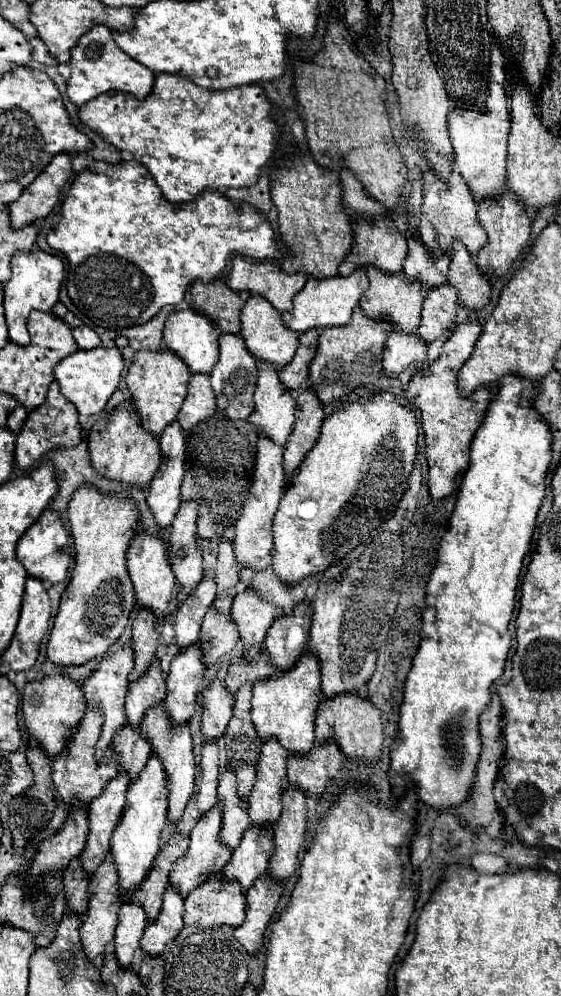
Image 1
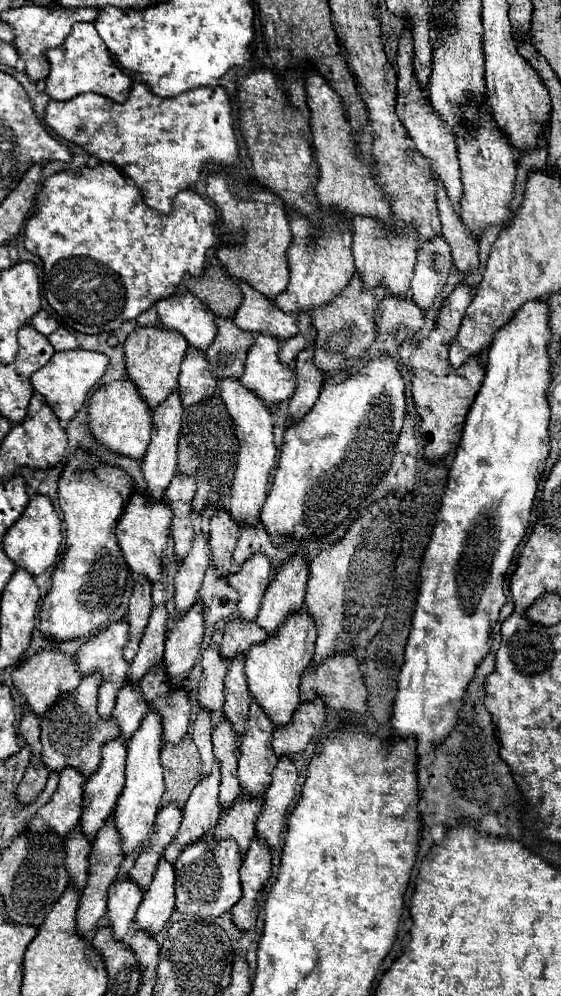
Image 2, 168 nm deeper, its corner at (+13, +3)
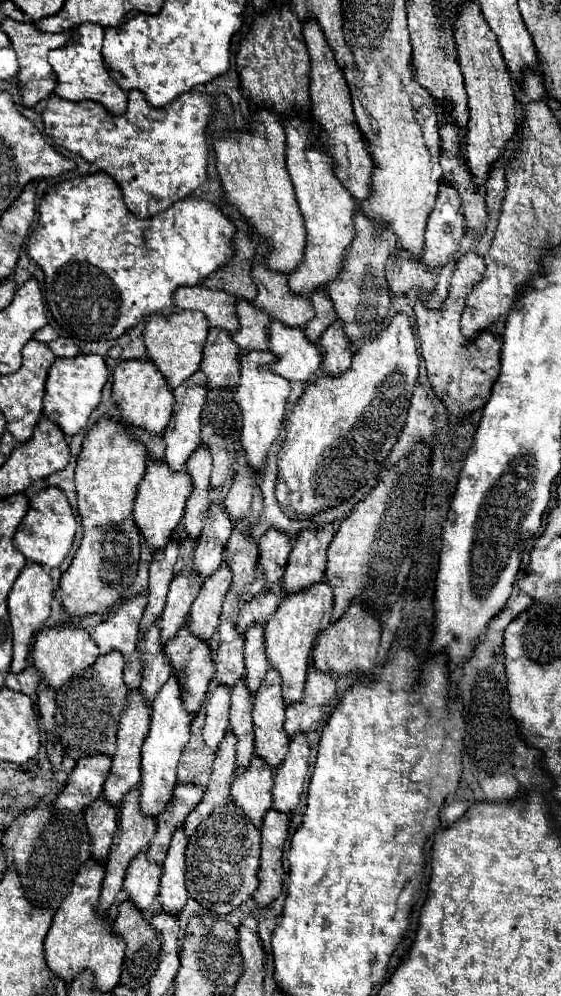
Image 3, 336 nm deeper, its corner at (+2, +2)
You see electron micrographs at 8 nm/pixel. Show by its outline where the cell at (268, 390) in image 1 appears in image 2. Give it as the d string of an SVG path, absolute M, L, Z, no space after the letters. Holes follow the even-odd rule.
M257 334L255 344L251 346L249 354L247 354L247 362L245 362L245 372L241 376L241 382L253 390L259 398L263 398L265 406L275 408L281 404L283 398L291 398L293 396L293 388L297 386L295 376L293 376L293 368L281 364L279 360L279 340L269 336L269 334Z

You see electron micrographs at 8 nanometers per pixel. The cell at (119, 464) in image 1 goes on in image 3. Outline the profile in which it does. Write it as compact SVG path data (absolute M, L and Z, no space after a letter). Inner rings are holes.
M124 361L114 369L112 379L112 399L122 417L150 435L162 435L172 413L172 389L166 385L160 371L148 361Z

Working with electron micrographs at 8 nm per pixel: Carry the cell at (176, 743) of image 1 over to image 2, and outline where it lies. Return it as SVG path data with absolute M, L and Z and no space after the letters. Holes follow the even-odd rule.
M157 664L153 672L145 674L145 680L141 680L139 688L149 708L157 710L163 718L163 742L177 744L189 726L189 686L181 684L181 688L173 688L173 692L169 692L169 684L165 684L165 672L161 672L161 664Z

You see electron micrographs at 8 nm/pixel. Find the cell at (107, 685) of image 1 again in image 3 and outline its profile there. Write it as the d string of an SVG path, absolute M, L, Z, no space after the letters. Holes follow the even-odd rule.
M140 593L120 605L116 613L92 631L92 639L100 653L120 651L124 655L124 683L130 691L140 687L140 659L136 659L138 625L146 607L146 593Z

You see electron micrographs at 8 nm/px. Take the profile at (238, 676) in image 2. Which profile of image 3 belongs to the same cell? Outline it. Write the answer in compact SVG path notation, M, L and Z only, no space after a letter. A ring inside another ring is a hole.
M252 625L252 629L248 629L248 635L244 635L244 639L246 639L246 647L244 647L246 685L250 695L254 697L266 671L270 669L264 653L264 629L260 625Z

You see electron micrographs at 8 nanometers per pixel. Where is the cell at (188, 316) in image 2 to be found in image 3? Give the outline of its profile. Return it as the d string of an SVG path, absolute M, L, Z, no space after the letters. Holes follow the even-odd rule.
M202 285L184 287L174 293L174 305L204 313L210 327L236 333L236 299L224 291L212 291Z

